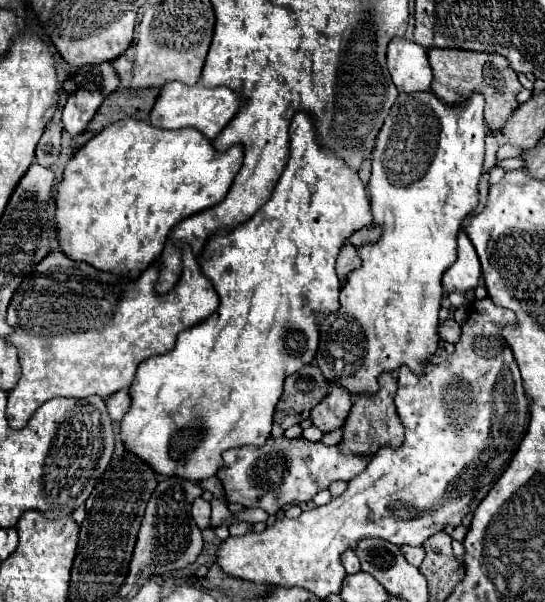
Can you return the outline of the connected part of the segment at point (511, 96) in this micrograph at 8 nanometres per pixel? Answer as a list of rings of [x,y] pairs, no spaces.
[[[432,47],[428,49],[430,67],[434,71],[432,91],[444,99],[446,103],[460,103],[462,99],[468,99],[474,91],[484,93],[486,97],[486,109],[484,117],[490,129],[500,131],[502,123],[512,115],[512,111],[518,107],[516,93],[522,89],[516,71],[510,69],[506,59],[498,53],[480,53],[480,51],[462,51],[462,49],[440,49]]]

